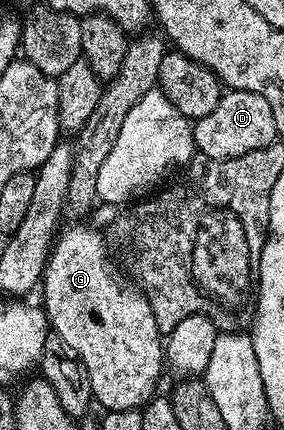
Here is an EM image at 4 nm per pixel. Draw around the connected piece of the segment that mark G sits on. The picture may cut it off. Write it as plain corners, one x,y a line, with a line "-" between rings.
71,225
64,233
62,230
47,254
47,265
41,278
42,289
41,305
46,312
50,332
78,357
89,375
92,398
98,404
100,401
107,411
139,409
146,405
156,392
159,372
165,369
165,341
157,327
157,319
153,319
153,307
149,307
147,296
117,268
104,234
87,225

